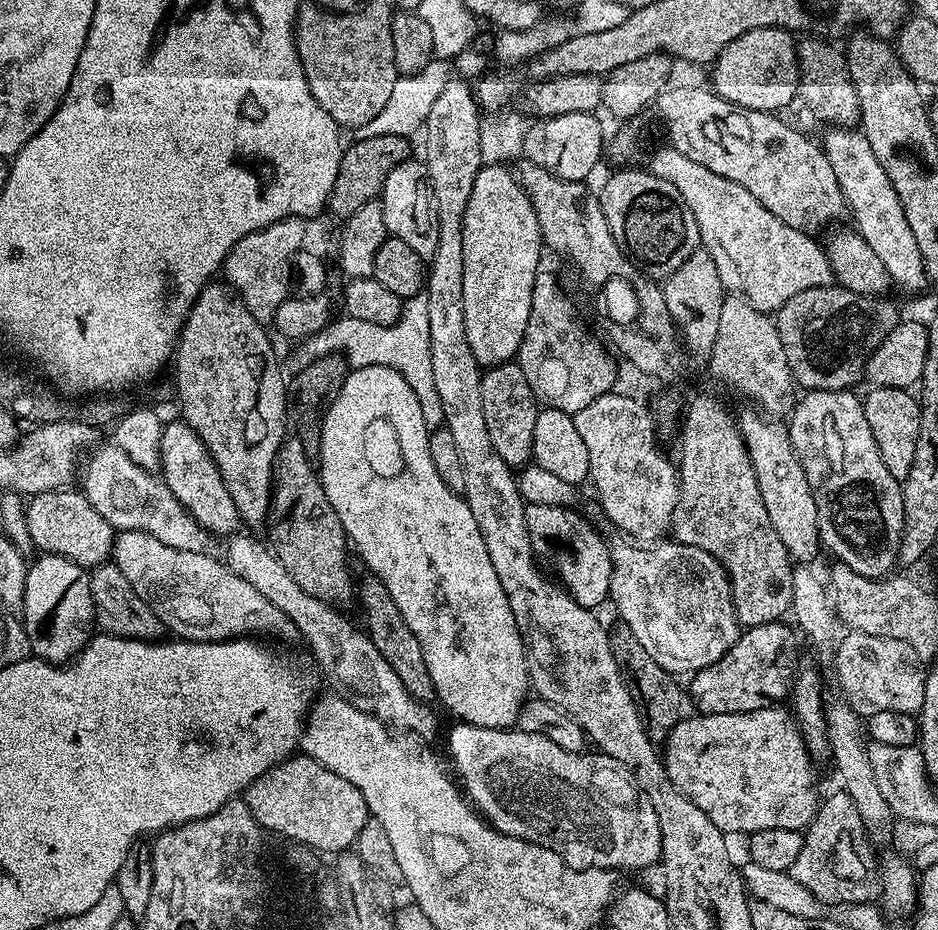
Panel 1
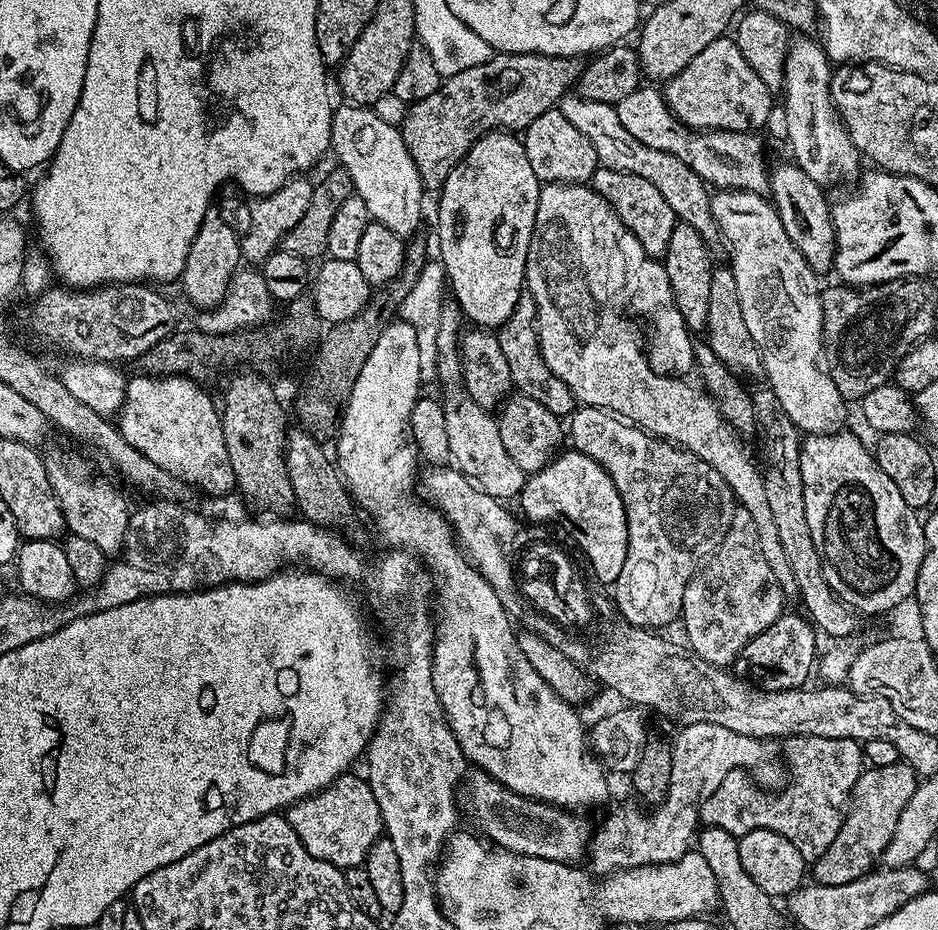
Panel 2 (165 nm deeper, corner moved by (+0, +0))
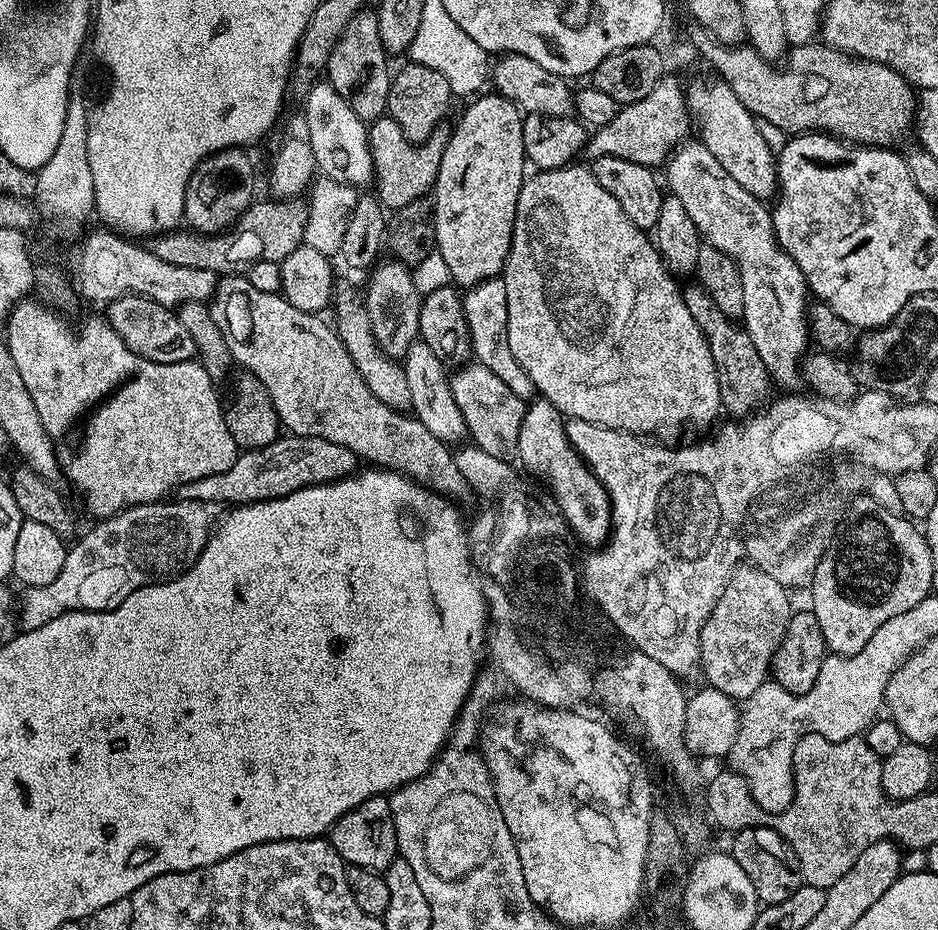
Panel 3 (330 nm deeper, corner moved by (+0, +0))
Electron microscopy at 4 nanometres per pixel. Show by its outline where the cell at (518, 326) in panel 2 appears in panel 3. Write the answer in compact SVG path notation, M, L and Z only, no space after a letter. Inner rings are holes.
M493 278L474 284L463 293L462 299L475 363L486 366L490 374L498 374L498 378L506 382L506 386L510 386L510 390L514 390L520 400L531 401L537 395L534 382L530 382L530 374L526 374L522 366L518 366L518 358L514 358L514 350L510 350L506 286L503 279Z

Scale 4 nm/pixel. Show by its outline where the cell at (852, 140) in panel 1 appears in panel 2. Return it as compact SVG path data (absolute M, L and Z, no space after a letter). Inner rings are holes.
M808 34L791 41L784 56L784 83L782 105L787 117L787 147L792 147L791 159L814 182L828 186L831 180L839 176L855 177L861 171L860 151L850 142L850 134L836 114L832 101L833 65L819 43L816 44ZM860 168L860 169L859 169ZM857 171L857 172L856 172ZM856 172L856 173L855 173Z

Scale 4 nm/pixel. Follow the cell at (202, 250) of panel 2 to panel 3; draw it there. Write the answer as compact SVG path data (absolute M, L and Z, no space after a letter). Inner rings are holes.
M224 148L208 156L197 166L186 186L183 223L189 229L205 234L223 232L239 221L253 203L256 192L256 172L252 160L243 148Z

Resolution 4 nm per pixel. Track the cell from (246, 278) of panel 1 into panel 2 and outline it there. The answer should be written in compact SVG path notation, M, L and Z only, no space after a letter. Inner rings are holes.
M304 174L295 176L293 180L286 182L286 186L274 190L274 194L248 198L245 199L245 204L237 206L234 223L240 239L240 255L247 263L248 260L252 263L249 265L263 265L264 260L283 245L286 234L290 234L290 230L298 226L310 206L312 197L314 184L311 179L308 181L308 178Z

